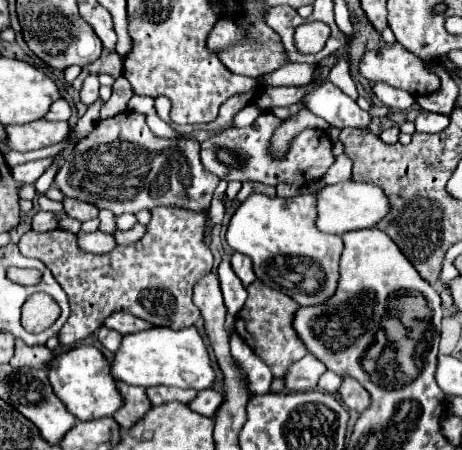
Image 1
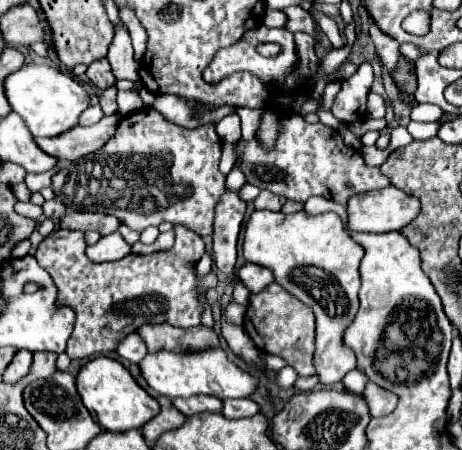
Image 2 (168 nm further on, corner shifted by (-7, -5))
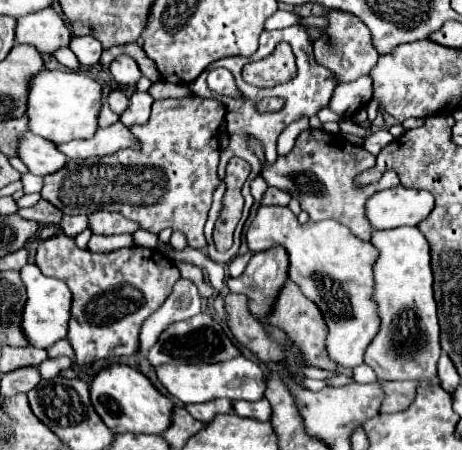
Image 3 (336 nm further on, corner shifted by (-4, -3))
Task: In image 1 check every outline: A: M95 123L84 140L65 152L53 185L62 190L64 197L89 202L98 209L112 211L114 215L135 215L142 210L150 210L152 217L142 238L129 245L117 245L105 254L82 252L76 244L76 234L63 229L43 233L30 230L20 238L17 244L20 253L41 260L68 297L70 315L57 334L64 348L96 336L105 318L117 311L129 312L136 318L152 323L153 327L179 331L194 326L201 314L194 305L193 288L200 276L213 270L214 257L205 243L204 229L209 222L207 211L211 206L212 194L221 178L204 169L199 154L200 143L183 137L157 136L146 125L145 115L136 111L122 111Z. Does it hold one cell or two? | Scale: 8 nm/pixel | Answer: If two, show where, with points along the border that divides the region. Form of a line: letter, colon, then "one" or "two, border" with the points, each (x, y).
A: two, border (207, 210), (205, 208), (192, 210), (183, 207), (159, 205), (150, 211)

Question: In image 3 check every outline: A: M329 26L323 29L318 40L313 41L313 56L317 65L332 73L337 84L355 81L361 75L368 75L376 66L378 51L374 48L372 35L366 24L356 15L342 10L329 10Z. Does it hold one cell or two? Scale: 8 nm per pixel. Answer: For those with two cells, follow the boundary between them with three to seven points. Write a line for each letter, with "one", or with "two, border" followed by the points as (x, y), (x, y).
A: one

